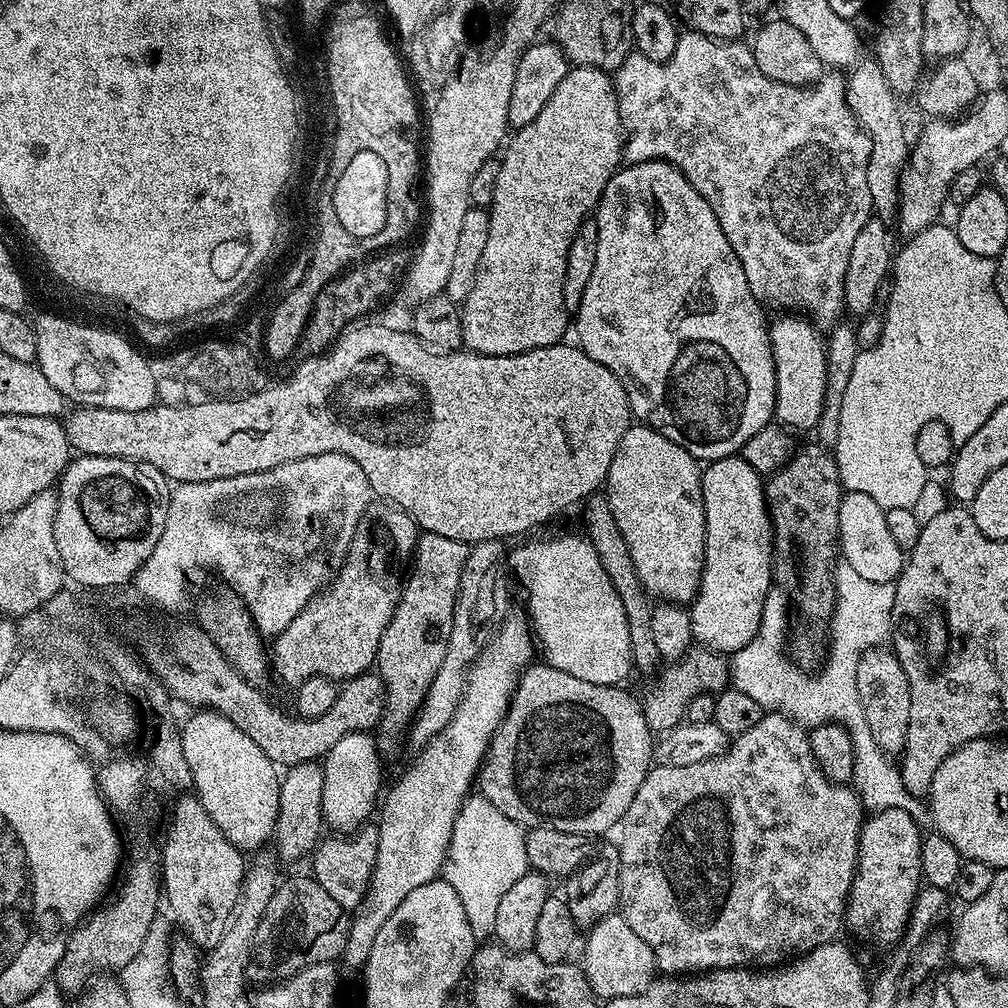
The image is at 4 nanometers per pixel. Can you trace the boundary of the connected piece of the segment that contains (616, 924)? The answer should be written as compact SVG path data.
M623 915L603 916L597 924L587 929L586 936L588 941L584 944L582 967L584 977L596 991L597 997L613 1000L619 996L642 994L657 979L656 959L650 946L646 946L646 942L642 942L642 938L630 930Z

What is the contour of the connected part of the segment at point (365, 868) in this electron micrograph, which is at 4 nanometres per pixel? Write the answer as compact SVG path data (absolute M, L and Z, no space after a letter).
M361 826L351 834L332 834L321 839L311 853L312 869L310 875L313 880L346 910L355 910L363 902L367 894L371 872L374 870L375 858L378 851L378 827Z

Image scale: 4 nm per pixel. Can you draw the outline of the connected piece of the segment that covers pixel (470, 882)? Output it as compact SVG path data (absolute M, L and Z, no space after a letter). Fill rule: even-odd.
M469 795L456 814L442 878L462 900L462 910L466 910L470 930L476 937L488 938L495 933L502 894L529 870L525 829L506 818L485 796Z

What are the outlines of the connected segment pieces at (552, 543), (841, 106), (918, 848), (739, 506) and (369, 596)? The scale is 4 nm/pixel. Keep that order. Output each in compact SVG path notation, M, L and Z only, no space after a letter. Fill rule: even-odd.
M577 534L577 536L548 536L545 540L532 540L529 544L520 544L516 549L509 551L506 556L506 564L510 569L511 575L514 577L516 575L516 580L518 583L524 587L524 596L528 599L528 616L526 615L527 623L532 629L532 635L534 637L535 643L538 645L538 652L542 655L543 663L554 666L558 670L566 670L566 674L574 674L574 678L582 678L582 682L594 682L595 684L615 684L617 686L623 685L625 683L624 679L628 676L628 671L633 671L634 665L632 662L632 651L630 650L630 626L626 626L626 610L622 610L622 598L618 598L618 593L614 590L613 584L610 582L610 577L606 575L606 570L602 570L602 562L598 562L598 554L594 550L594 546L590 541L583 535Z
M684 30L680 32L678 38L678 46L674 46L674 54L666 62L654 62L650 58L639 54L631 54L620 64L620 69L614 72L614 87L616 89L616 101L618 102L618 110L620 111L620 123L622 125L623 135L626 137L624 142L623 159L628 164L637 164L638 162L650 162L651 160L665 160L670 162L678 170L682 170L682 174L686 174L686 178L690 182L690 186L694 186L698 190L698 194L702 194L702 198L706 198L706 202L710 202L710 210L714 210L714 218L718 218L718 226L722 226L722 234L726 234L726 240L730 242L730 246L734 250L734 254L738 254L738 262L742 262L742 270L746 270L746 282L750 282L750 290L755 294L757 300L765 305L777 304L780 310L795 310L797 313L803 314L807 319L811 320L817 328L827 330L836 324L840 312L845 311L844 306L844 279L846 278L846 265L850 263L850 249L854 247L854 242L858 239L858 230L862 230L862 226L866 226L866 222L873 215L872 199L870 198L870 186L866 186L866 166L870 162L870 146L872 145L872 137L866 134L863 126L856 121L856 116L850 110L848 105L848 89L846 80L840 74L825 74L816 81L815 84L809 84L803 88L798 86L790 86L782 82L774 82L774 78L766 78L766 74L762 74L762 70L758 70L758 66L754 62L754 54L751 47L747 43L737 42L733 40L712 39L700 32Z
M906 810L871 813L860 830L856 877L848 895L846 924L860 936L872 936L876 944L892 944L903 937L908 916L922 887L922 828Z
M743 455L727 456L711 461L703 469L702 498L704 499L704 569L700 589L690 605L692 638L699 647L712 652L731 654L742 650L746 642L758 634L762 622L762 606L766 594L774 586L772 575L772 519L768 516L768 500L764 497L765 481L746 462Z
M380 506L376 513L365 515L356 527L354 538L350 542L348 552L327 588L315 596L301 612L293 618L286 630L279 632L270 644L270 664L276 672L291 686L299 686L302 681L312 676L324 676L333 682L343 682L361 676L376 663L378 642L382 642L382 634L386 626L390 626L390 618L400 601L404 589L406 569L416 551L418 529L416 523L399 508Z

